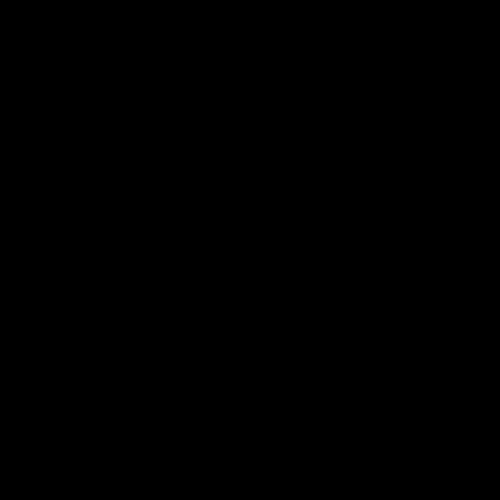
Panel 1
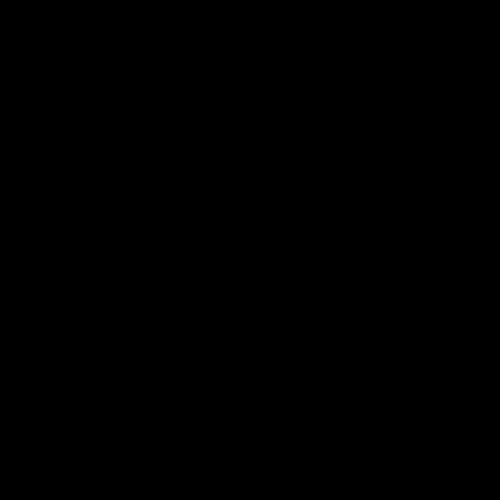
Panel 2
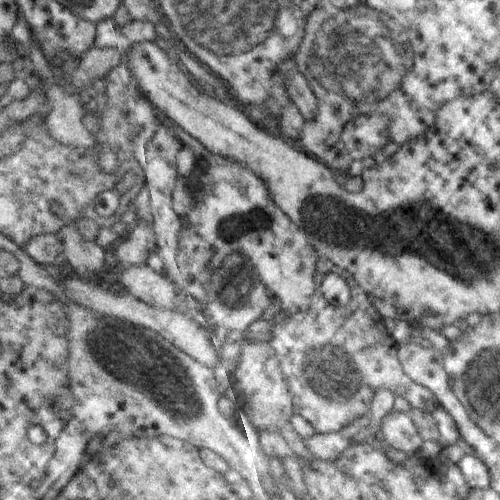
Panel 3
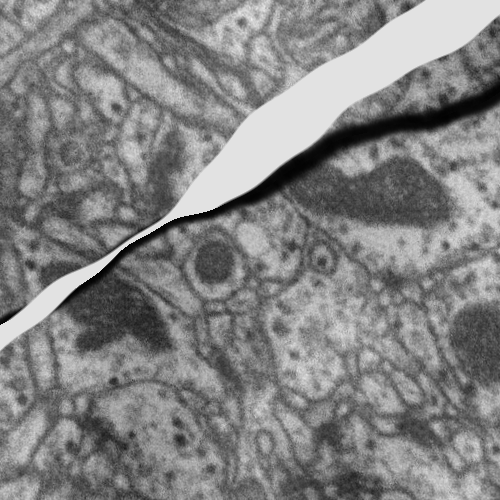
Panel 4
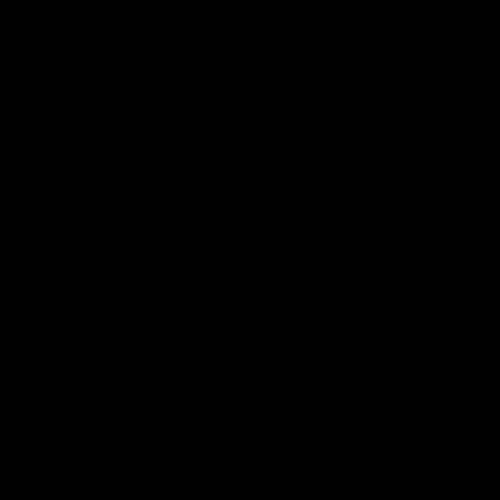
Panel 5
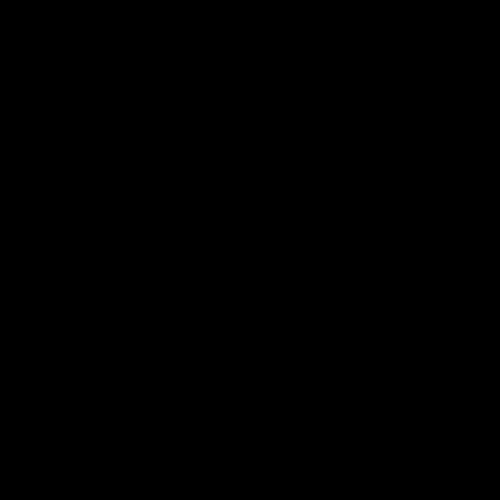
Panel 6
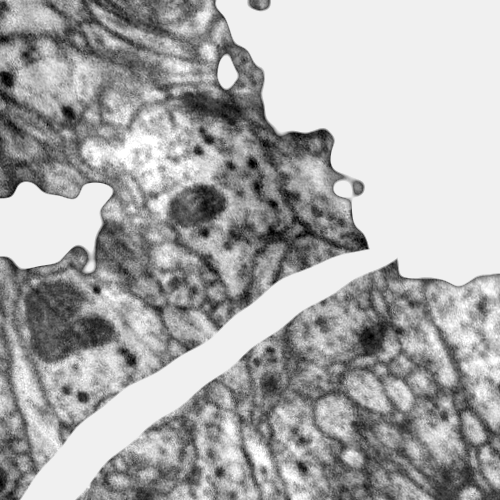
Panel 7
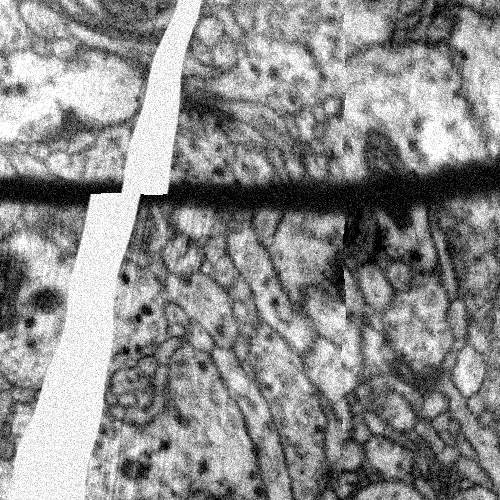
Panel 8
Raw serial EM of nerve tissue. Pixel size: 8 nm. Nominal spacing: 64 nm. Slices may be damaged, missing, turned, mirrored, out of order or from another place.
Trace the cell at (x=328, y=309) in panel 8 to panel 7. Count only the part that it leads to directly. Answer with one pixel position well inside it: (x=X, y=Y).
(x=363, y=387)

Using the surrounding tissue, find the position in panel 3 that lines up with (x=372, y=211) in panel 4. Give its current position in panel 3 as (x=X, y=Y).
(x=385, y=245)

